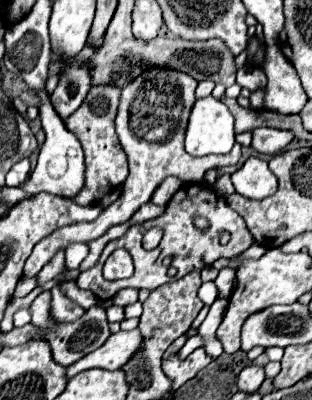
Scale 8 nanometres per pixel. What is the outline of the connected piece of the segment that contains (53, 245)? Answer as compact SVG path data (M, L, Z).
M154 68L142 76L138 76L132 84L128 84L120 94L120 106L116 116L116 134L120 138L120 144L124 152L128 154L130 162L130 174L124 182L124 190L120 198L102 210L102 214L94 222L82 222L58 228L44 240L40 240L32 254L26 260L24 276L36 276L48 260L58 250L66 250L70 244L76 242L92 242L106 234L106 230L114 224L128 222L132 214L146 202L150 202L154 190L160 186L160 182L168 176L178 176L182 182L200 182L204 172L218 166L230 166L240 160L240 144L234 144L234 148L228 154L220 154L214 158L192 158L184 150L184 132L188 126L188 112L194 104L194 90L198 82L184 74L170 68Z

